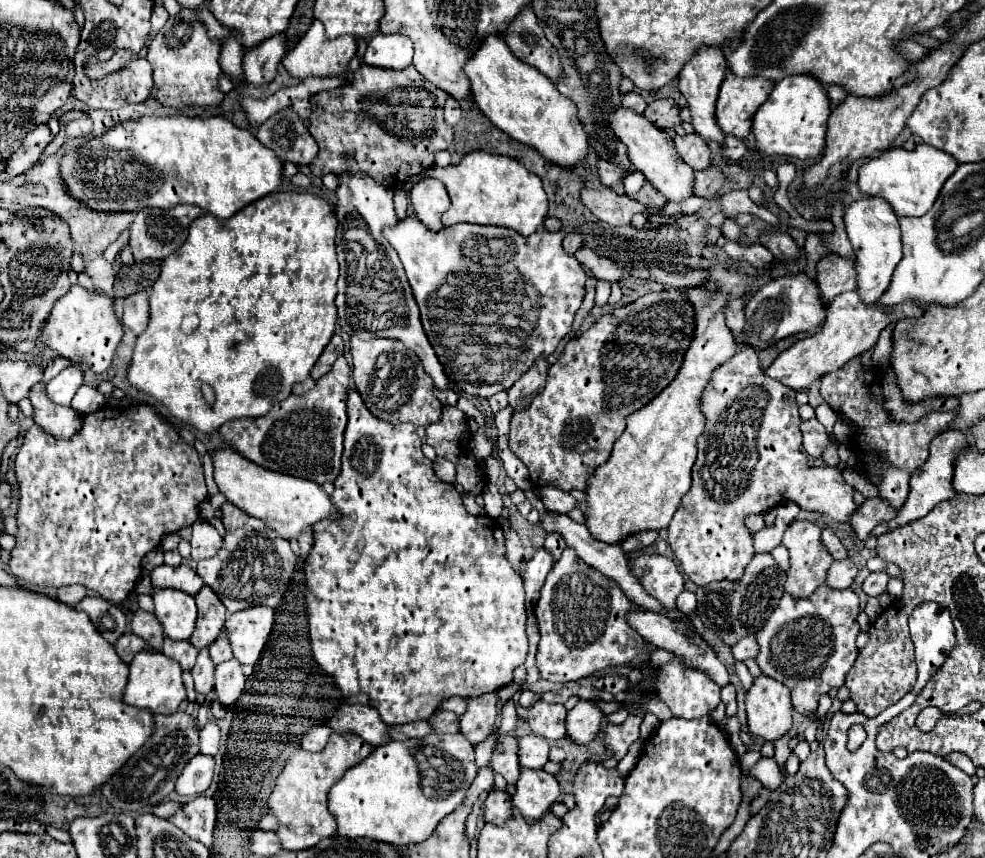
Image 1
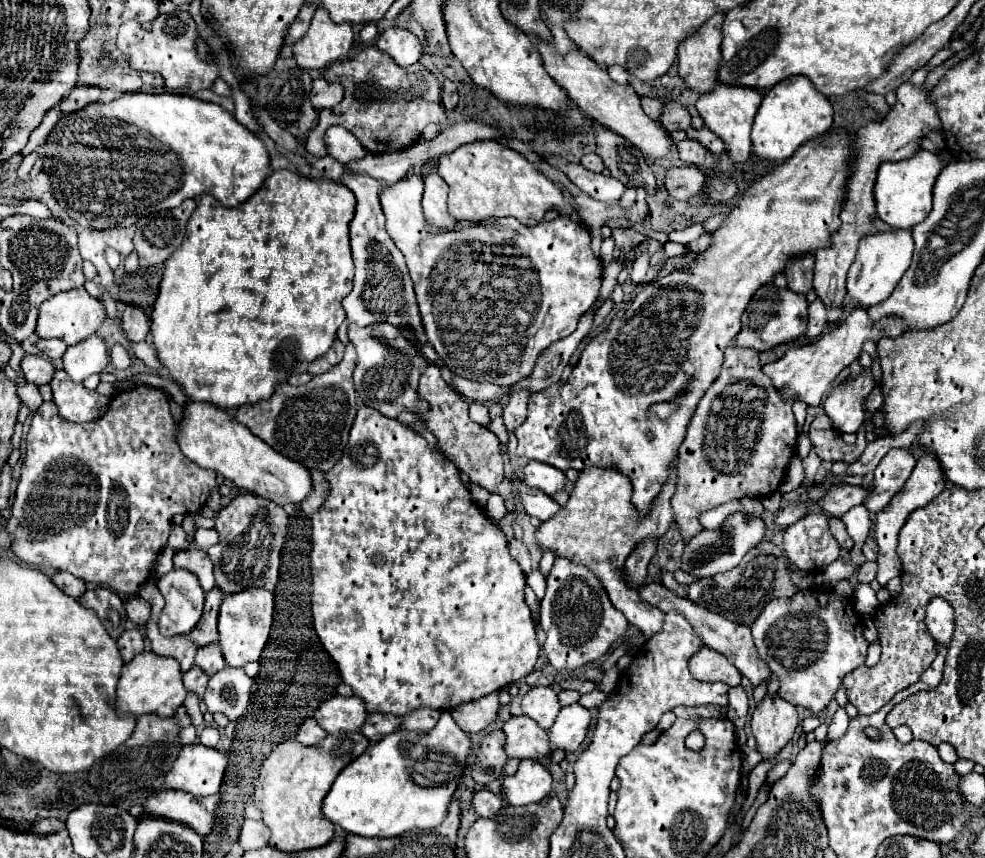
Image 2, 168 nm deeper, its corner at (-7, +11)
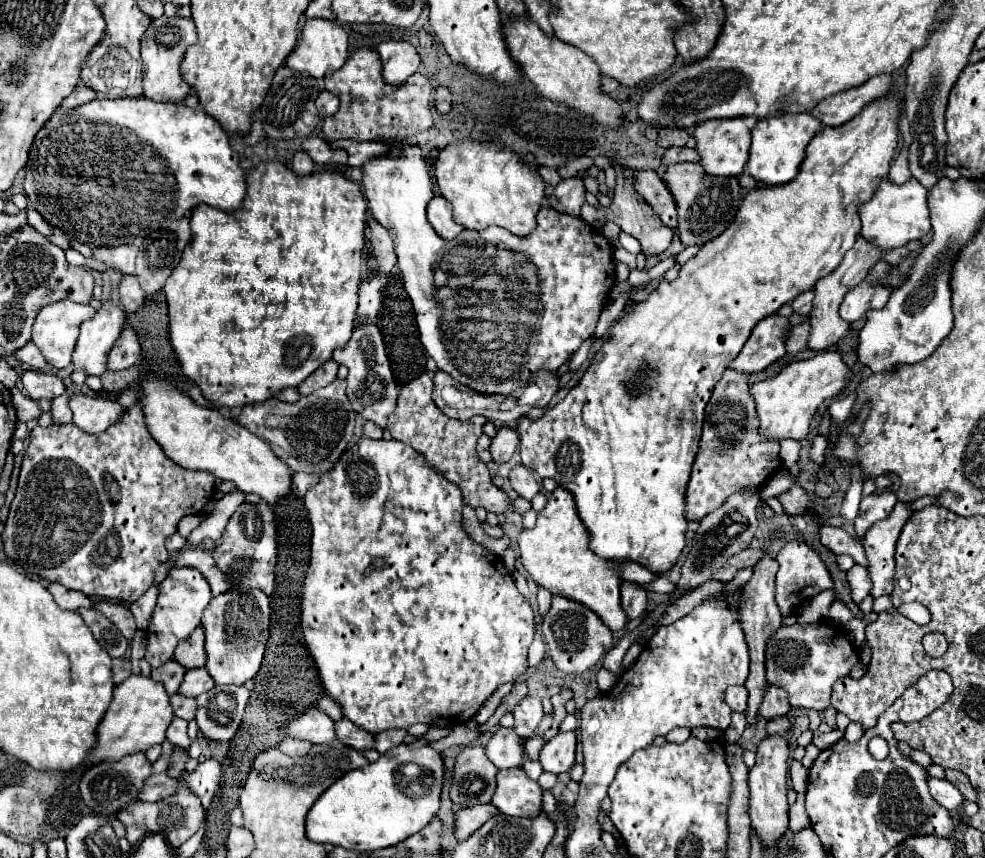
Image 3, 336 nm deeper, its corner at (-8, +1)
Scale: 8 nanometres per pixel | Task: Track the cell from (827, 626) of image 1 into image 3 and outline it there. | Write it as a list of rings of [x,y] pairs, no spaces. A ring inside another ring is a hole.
[[[796,622],[792,626],[780,626],[780,630],[770,638],[766,676],[770,684],[780,686],[790,694],[792,708],[824,712],[830,706],[832,684],[838,678],[848,676],[856,662],[858,650],[850,644],[842,626],[830,622],[802,626]]]

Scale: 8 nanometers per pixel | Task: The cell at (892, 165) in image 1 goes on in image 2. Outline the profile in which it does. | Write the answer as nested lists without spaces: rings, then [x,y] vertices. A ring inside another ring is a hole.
[[[919,148],[915,156],[899,162],[883,162],[877,170],[875,180],[875,204],[877,204],[877,216],[887,222],[891,228],[909,228],[913,224],[919,224],[927,218],[933,206],[933,186],[941,170],[951,160],[949,152],[929,152]]]

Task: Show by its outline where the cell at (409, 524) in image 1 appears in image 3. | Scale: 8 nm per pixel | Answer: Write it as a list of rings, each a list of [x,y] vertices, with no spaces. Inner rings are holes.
[[[360,438],[358,444],[344,452],[336,466],[330,472],[322,474],[320,482],[306,492],[304,504],[312,524],[312,538],[310,564],[300,594],[300,628],[304,634],[304,644],[316,664],[322,690],[326,696],[340,704],[344,718],[372,734],[390,728],[408,728],[418,722],[424,722],[428,726],[454,728],[476,716],[480,706],[500,684],[514,684],[526,674],[526,652],[534,638],[534,610],[530,602],[516,590],[514,578],[506,570],[502,558],[490,556],[484,546],[476,544],[464,532],[464,502],[456,486],[452,486],[452,482],[446,478],[440,478],[440,474],[436,474],[436,470],[432,470],[424,458],[412,450],[412,446],[396,440]]]

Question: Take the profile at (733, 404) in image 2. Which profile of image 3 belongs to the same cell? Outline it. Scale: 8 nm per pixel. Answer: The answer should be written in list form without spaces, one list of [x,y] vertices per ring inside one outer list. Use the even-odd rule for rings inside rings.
[[[726,368],[712,392],[706,406],[700,450],[688,482],[688,520],[702,520],[706,514],[720,508],[736,490],[766,484],[780,468],[780,444],[762,442],[760,434],[756,434],[756,408],[748,390],[748,376]]]

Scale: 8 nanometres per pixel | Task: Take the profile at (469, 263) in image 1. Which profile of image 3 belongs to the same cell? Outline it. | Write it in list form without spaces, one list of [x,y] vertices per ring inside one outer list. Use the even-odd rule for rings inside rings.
[[[404,144],[406,148],[400,150],[400,156],[376,156],[364,162],[360,170],[368,208],[394,240],[398,254],[396,266],[404,278],[404,290],[412,300],[424,350],[440,370],[480,394],[512,394],[538,370],[556,374],[582,342],[594,334],[598,316],[608,302],[608,294],[616,282],[612,244],[580,216],[562,214],[552,208],[539,211],[537,227],[528,236],[514,236],[504,228],[492,226],[482,232],[464,230],[452,242],[440,240],[426,220],[426,206],[434,190],[424,154],[416,144]],[[528,262],[536,266],[536,282],[532,282],[532,288],[520,288],[524,286],[520,278],[528,278],[524,274]]]

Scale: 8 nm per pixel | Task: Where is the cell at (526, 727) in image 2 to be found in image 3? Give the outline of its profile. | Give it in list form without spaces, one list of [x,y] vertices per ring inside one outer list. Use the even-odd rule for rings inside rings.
[[[498,728],[484,746],[488,760],[496,768],[516,768],[522,764],[522,746],[514,730]]]

